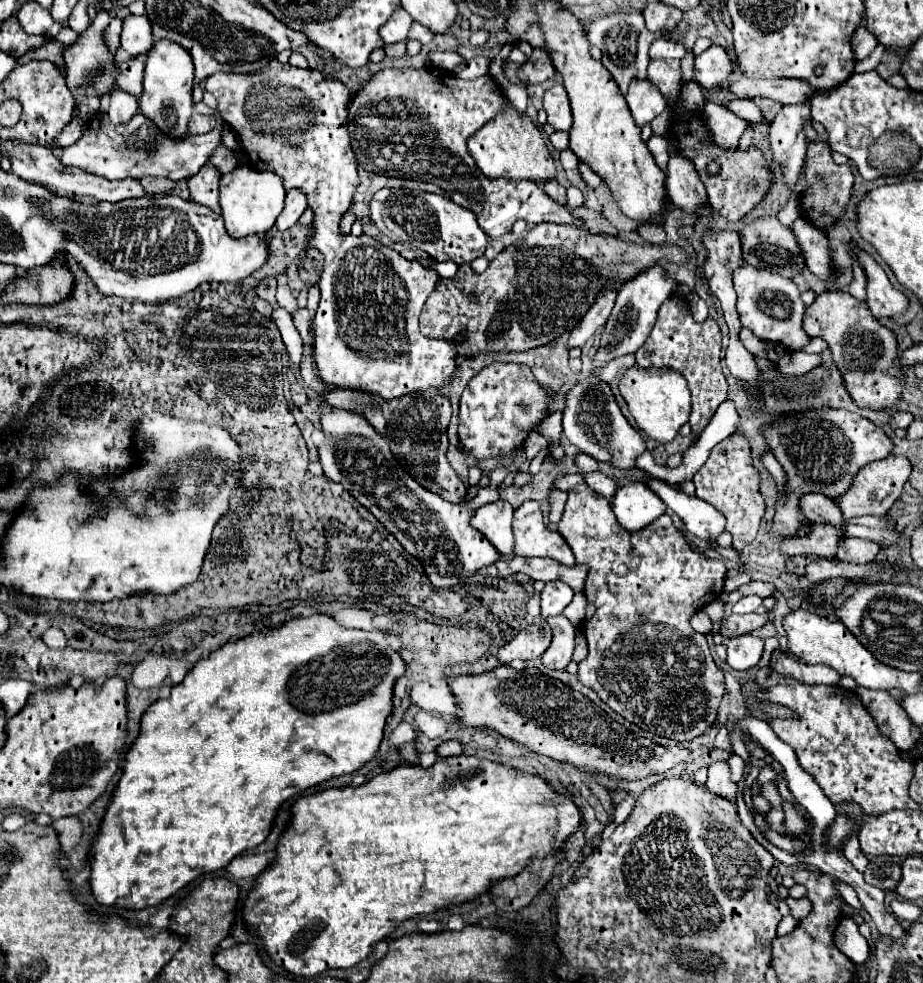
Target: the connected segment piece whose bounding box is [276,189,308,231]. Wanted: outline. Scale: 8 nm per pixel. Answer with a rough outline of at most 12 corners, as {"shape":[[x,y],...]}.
{"shape":[[288,191],[276,227],[280,231],[300,219],[308,207],[302,191]]}

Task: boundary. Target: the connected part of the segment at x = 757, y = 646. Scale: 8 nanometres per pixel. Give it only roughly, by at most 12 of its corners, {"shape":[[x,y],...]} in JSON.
{"shape":[[754,635],[728,639],[726,663],[744,671],[758,665],[764,641]]}

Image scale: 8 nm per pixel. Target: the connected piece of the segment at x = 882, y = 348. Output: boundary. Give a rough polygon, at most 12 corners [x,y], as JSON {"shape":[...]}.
{"shape":[[824,291],[804,331],[828,343],[858,407],[892,409],[894,333],[866,301]]}

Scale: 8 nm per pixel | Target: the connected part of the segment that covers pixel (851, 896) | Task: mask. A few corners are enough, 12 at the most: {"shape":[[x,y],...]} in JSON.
{"shape":[[837,881],[835,887],[840,891],[850,907],[864,909],[850,885]]}

